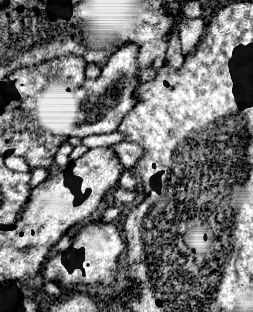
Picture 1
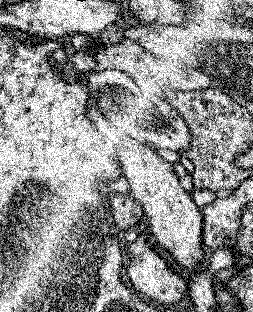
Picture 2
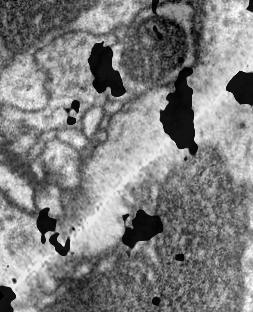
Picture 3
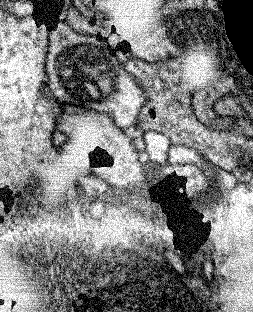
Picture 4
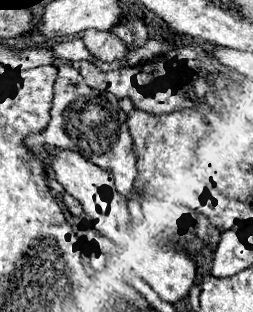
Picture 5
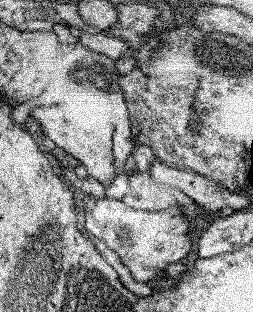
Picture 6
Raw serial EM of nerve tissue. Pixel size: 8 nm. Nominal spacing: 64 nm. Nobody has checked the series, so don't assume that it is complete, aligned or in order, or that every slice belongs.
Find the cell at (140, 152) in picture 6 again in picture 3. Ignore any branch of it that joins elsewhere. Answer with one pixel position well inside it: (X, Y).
(90, 124)

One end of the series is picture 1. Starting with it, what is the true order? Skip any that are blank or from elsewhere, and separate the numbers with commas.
1, 2, 3, 4, 5, 6

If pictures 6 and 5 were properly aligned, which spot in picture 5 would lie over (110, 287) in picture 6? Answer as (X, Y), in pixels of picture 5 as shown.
(132, 306)

